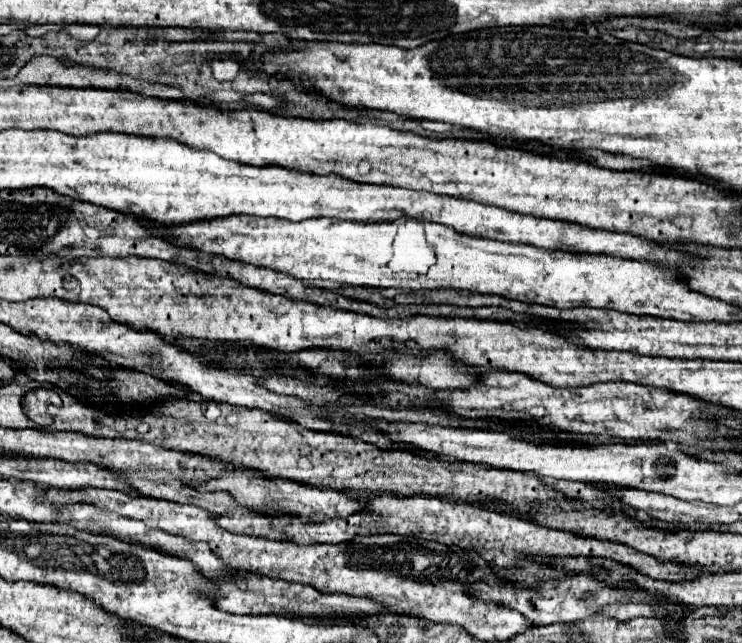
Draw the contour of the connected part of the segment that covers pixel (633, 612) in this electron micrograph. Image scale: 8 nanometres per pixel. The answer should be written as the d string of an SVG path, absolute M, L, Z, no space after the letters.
M612 604L612 606L608 606L608 610L604 608L602 610L602 614L606 614L606 616L614 616L614 618L620 618L620 620L628 620L628 618L634 618L634 616L652 616L652 610L650 610L650 606L646 604L620 604L620 606L616 606L616 604Z

